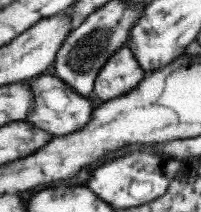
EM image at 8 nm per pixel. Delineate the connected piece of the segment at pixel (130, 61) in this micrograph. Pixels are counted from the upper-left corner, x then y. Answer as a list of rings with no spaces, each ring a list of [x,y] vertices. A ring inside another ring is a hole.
[[[123,46],[121,50],[115,51],[115,56],[107,61],[98,75],[95,96],[105,103],[125,96],[137,89],[147,75],[135,52]]]

